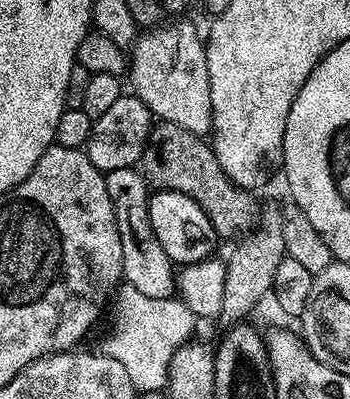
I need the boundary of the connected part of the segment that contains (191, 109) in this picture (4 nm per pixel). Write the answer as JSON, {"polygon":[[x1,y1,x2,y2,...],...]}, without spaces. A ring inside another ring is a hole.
{"polygon":[[171,18,138,35,128,55,128,83,130,79,133,94,144,101,155,120,180,125,180,129,206,137,212,131,206,44,203,36,198,36,193,21,186,18]]}

